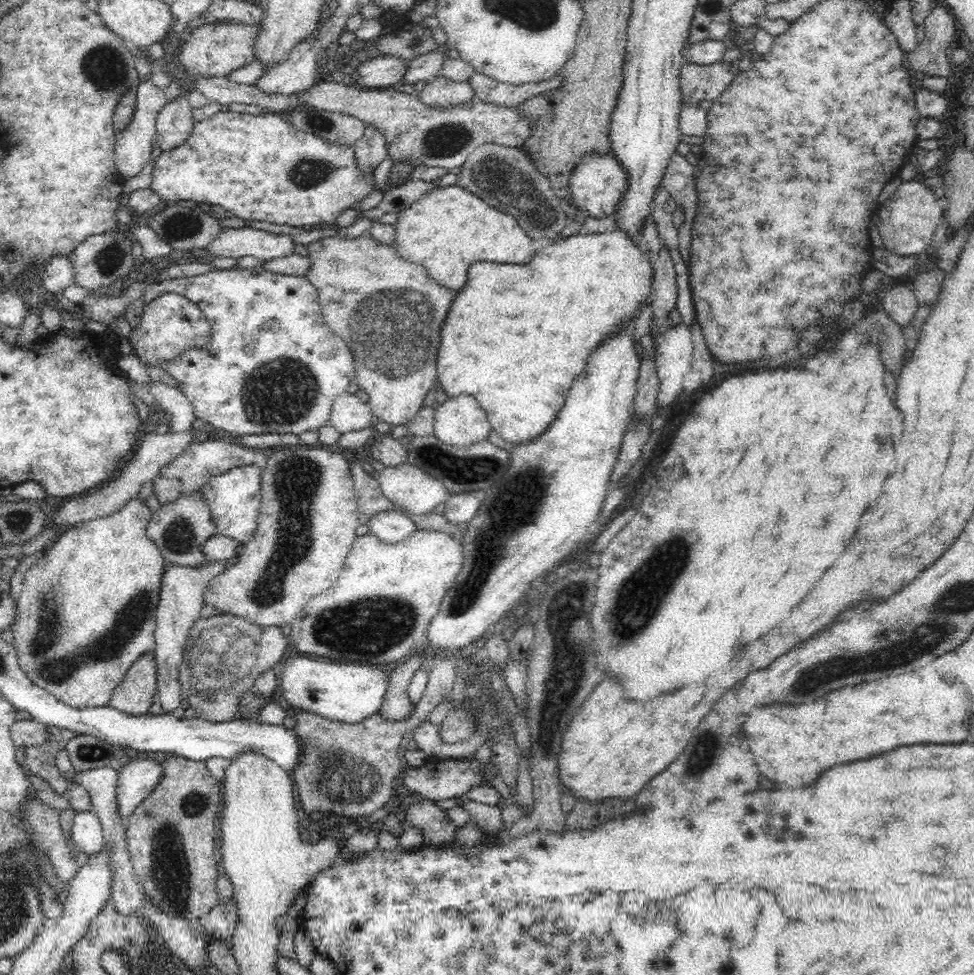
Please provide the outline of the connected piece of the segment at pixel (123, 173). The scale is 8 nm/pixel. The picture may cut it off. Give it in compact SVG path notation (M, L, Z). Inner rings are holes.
M143 79L141 84L137 87L137 105L133 114L131 123L120 134L117 134L116 140L116 158L115 165L117 166L122 182L138 176L144 166L149 163L150 154L153 150L153 139L156 134L156 127L154 126L158 113L167 103L164 97L164 90L154 86L151 81Z

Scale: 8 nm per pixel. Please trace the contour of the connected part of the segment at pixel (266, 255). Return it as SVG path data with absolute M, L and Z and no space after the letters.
M251 227L224 228L208 246L206 258L254 256L260 261L274 260L292 253L295 241L290 235L274 234Z

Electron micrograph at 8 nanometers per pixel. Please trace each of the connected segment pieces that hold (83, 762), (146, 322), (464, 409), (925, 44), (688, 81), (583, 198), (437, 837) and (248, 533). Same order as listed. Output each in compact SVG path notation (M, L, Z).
M92 735L73 736L68 740L65 748L76 773L96 768L110 768L118 772L132 762L126 753L126 746L110 744Z
M162 294L144 306L141 326L129 334L129 344L135 350L139 362L158 366L162 360L172 360L192 346L210 344L210 324L198 306L185 296Z
M470 395L448 399L434 412L433 434L448 446L472 446L486 440L490 431L486 413Z
M943 8L932 9L924 21L924 28L926 36L906 54L906 65L912 72L944 78L946 82L951 74L948 46L953 42L957 28L954 16Z
M684 62L680 74L681 99L694 105L701 100L716 100L730 86L736 73L735 65L731 64L696 65Z
M612 153L586 155L579 160L569 180L571 197L576 204L579 204L580 208L583 208L589 216L594 218L610 216L616 210L618 200L622 198L622 194L624 194L627 187L626 173L624 173L622 166L616 161L616 157Z
M422 800L405 810L403 821L422 831L427 846L438 846L454 838L456 827L446 819L445 812L436 807L435 801Z
M252 464L227 470L200 487L199 492L202 494L203 502L208 506L216 536L228 537L238 545L246 545L252 540L257 528L261 491L261 468Z

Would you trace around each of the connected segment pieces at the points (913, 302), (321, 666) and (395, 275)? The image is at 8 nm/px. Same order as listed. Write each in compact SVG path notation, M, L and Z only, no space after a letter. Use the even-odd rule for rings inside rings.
M890 286L880 292L882 304L887 315L902 328L908 326L918 310L920 303L911 286Z
M286 658L277 673L281 701L293 710L305 710L331 721L358 724L379 712L388 692L392 666L346 665L318 659Z
M368 231L356 238L335 235L304 245L310 268L304 278L318 292L326 326L349 346L354 361L354 381L370 396L374 416L394 427L405 424L421 409L428 391L436 385L436 352L440 328L456 292L439 286L420 264L404 260L393 245L374 240Z

